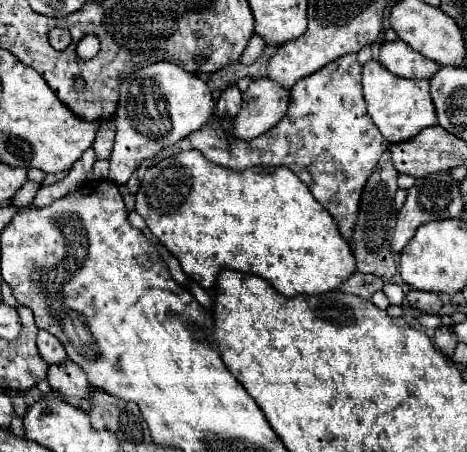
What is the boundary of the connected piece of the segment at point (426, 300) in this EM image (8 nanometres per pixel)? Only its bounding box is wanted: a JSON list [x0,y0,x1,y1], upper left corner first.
[407,289,441,313]

